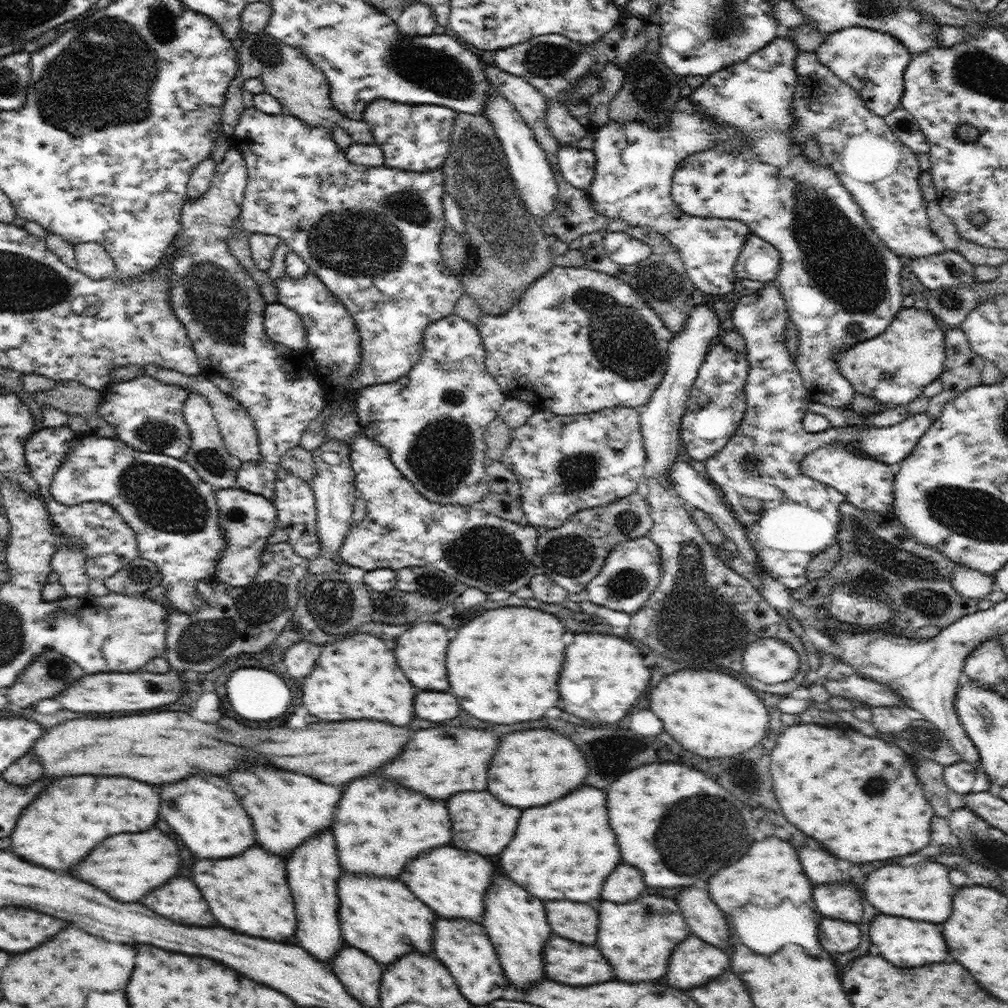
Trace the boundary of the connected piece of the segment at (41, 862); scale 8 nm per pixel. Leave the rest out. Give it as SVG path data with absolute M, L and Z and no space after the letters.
M124 776L56 778L20 818L12 834L14 854L38 866L70 872L104 838L120 832L144 832L158 820L160 794L154 786Z

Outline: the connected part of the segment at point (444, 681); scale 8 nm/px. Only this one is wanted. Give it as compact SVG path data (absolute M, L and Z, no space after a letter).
M426 622L426 624L418 624L418 626L410 628L408 632L404 632L398 638L398 644L396 644L394 652L396 652L400 668L406 672L406 676L410 678L410 682L416 688L444 692L444 690L450 688L448 678L446 678L446 664L444 664L444 660L446 660L446 648L448 648L446 628L440 626L440 624Z

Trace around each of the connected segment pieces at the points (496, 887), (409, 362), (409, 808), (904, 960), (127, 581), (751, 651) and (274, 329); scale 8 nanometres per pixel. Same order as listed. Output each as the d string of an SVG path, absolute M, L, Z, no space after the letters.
M496 876L489 882L485 896L482 923L496 948L496 954L502 962L508 980L518 988L526 988L540 982L544 976L542 950L552 934L546 922L544 902L528 894L524 888L520 888L506 876Z
M247 103L244 112L240 115L238 124L231 136L233 148L242 153L247 166L247 185L241 213L239 214L238 227L249 234L260 232L261 234L276 236L286 243L290 251L294 252L330 290L330 293L340 301L346 310L354 317L356 330L359 336L362 362L354 370L349 378L351 386L358 393L364 387L375 384L394 382L405 375L420 358L423 345L423 332L428 324L436 322L440 318L454 313L455 304L464 294L464 285L458 275L454 274L442 259L440 242L445 228L445 214L443 209L443 196L445 193L445 178L443 168L435 168L431 171L414 172L395 169L385 164L382 166L364 166L350 162L345 155L345 149L341 149L334 140L331 130L323 126L310 126L303 120L289 113L266 114L258 110L252 103Z
M364 776L348 784L338 802L332 830L340 864L346 872L366 872L386 878L396 878L416 854L452 840L446 802L426 798L380 776Z
M878 914L870 926L870 938L872 938L872 944L876 944L876 948L888 962L902 968L942 962L948 956L948 948L942 932L938 930L936 924L930 924L930 922L914 922L908 918Z
M139 556L107 578L105 585L115 593L142 595L146 590L158 586L162 577L156 564Z
M768 639L749 644L742 655L743 669L750 677L770 685L792 680L801 662L798 653L788 650L788 645L782 648L780 642L768 642Z
M280 303L268 304L264 313L266 334L293 351L306 352L306 331L300 315Z

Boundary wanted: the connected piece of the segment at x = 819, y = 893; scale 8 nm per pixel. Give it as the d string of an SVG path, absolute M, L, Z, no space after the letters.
M852 884L818 886L814 888L814 902L823 916L856 924L862 920L860 896Z

